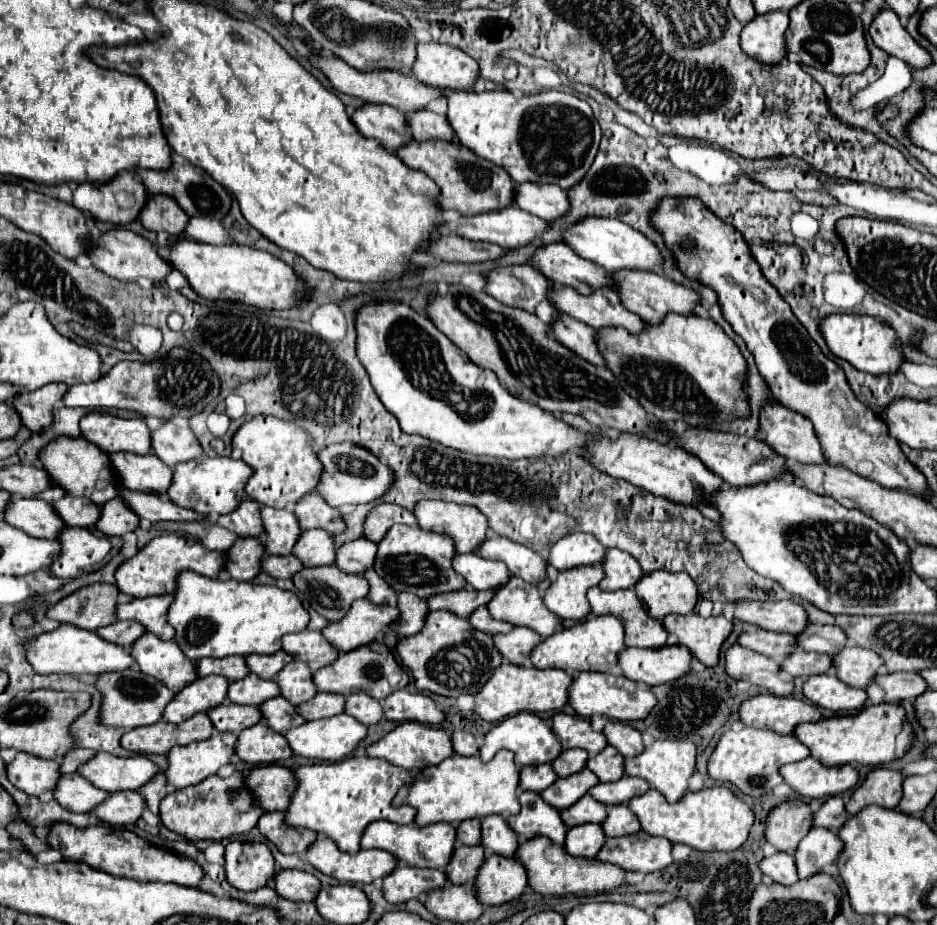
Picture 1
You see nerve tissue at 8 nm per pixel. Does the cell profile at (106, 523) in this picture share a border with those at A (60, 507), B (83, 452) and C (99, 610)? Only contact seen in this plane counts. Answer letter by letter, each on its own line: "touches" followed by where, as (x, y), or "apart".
A: touches (97, 517)
B: touches (109, 500)
C: apart

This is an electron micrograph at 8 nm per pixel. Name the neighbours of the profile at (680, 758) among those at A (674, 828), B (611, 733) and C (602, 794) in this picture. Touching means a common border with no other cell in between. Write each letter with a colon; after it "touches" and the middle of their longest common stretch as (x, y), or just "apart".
A: touches (665, 797)
B: touches (636, 754)
C: touches (641, 778)

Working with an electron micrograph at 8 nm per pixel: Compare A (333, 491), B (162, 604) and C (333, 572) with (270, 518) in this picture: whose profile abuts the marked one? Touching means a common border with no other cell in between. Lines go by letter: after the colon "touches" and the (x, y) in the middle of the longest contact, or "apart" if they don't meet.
A: apart
B: apart
C: apart

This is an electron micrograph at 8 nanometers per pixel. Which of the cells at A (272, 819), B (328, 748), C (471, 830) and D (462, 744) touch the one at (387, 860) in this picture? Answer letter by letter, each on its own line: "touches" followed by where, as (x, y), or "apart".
A: touches (309, 845)
B: apart
C: apart
D: apart

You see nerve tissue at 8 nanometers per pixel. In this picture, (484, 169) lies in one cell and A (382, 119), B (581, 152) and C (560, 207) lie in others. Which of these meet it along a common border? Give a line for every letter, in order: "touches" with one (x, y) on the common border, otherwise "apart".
A: touches (404, 146)
B: touches (487, 160)
C: touches (515, 192)

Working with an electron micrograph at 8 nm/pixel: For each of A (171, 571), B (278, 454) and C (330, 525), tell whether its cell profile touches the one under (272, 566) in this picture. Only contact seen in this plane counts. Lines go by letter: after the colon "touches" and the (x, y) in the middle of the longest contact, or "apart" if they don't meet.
A: apart
B: apart
C: apart

